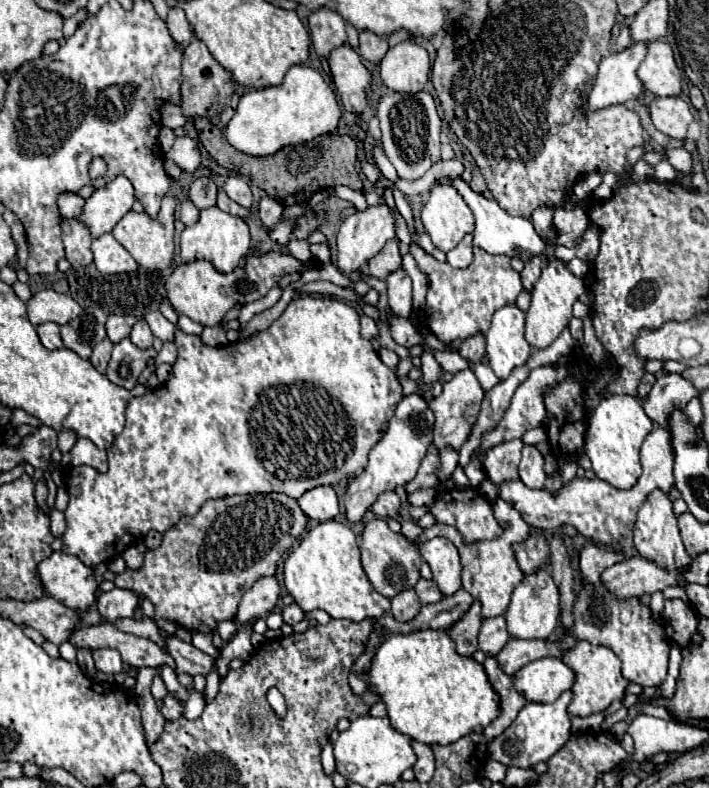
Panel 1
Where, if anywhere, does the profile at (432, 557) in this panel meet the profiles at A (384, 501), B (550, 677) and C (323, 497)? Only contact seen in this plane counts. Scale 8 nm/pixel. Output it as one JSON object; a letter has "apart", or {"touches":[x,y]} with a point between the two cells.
{"A":"apart","B":"apart","C":"apart"}

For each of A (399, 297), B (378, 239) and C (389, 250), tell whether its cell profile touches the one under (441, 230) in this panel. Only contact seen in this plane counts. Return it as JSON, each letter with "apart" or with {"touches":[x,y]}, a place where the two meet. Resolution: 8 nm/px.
{"A":"apart","B":"apart","C":"apart"}

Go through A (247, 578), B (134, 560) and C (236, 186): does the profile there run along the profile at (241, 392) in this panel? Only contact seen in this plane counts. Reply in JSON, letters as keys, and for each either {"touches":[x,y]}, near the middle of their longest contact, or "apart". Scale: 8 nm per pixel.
{"A":{"touches":[229,496]},"B":{"touches":[128,546]},"C":"apart"}

